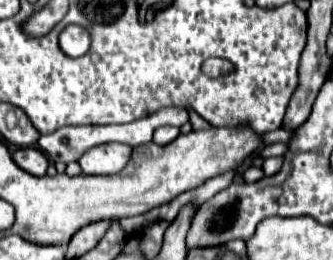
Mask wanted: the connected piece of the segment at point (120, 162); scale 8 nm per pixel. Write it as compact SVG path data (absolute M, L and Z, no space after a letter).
M106 143L92 147L92 151L86 151L86 155L80 159L82 171L86 175L114 175L116 171L122 171L128 163L130 151L132 147L122 143Z

